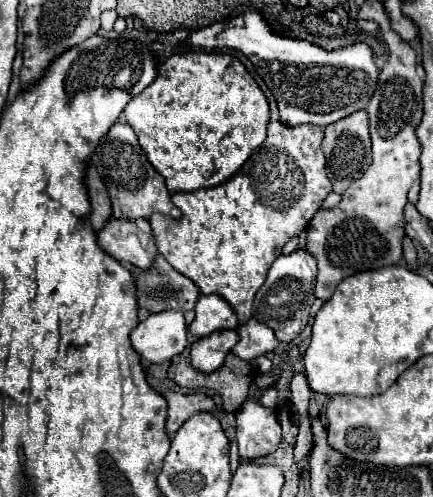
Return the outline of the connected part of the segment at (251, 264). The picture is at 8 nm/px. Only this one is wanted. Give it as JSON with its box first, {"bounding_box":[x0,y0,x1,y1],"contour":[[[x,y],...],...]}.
{"bounding_box":[150,122,332,324],"contour":[[[270,122],[266,140],[252,152],[254,156],[244,162],[238,174],[220,186],[172,196],[172,202],[182,210],[180,220],[172,220],[164,214],[150,216],[160,254],[172,264],[172,268],[194,280],[202,294],[218,294],[228,300],[236,310],[240,324],[252,316],[254,296],[264,284],[270,264],[282,254],[282,246],[308,226],[324,198],[332,192],[332,182],[326,176],[326,158],[320,148],[322,138],[324,130],[316,124],[286,126],[282,122]]]}

